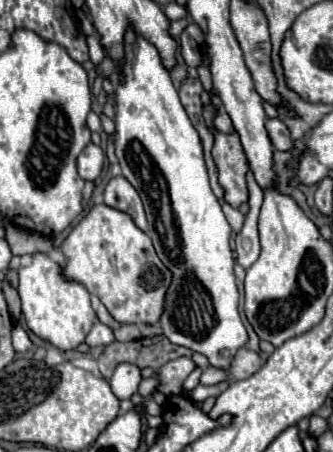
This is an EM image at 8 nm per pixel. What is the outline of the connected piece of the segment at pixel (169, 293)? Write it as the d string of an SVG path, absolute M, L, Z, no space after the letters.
M128 30L126 34L126 64L122 68L122 74L124 74L124 82L120 82L116 86L116 156L120 160L120 168L122 168L122 176L136 188L136 192L140 194L142 198L142 204L144 204L144 210L146 210L146 218L148 218L148 236L152 238L152 244L154 244L154 250L158 254L158 258L162 260L162 264L172 272L172 282L170 282L170 288L166 290L166 300L164 300L164 310L162 310L162 316L160 316L160 328L162 328L162 334L176 346L184 346L184 348L190 348L192 352L200 352L208 358L208 364L214 366L214 368L220 368L220 370L228 370L230 368L230 358L220 358L220 350L230 350L230 354L234 356L246 342L248 342L248 332L240 320L240 314L238 314L238 286L236 286L236 276L234 276L234 258L232 258L232 248L230 248L230 234L232 234L232 228L222 212L222 206L218 202L218 198L214 196L212 188L210 188L210 180L208 180L208 170L206 170L206 162L204 162L204 148L202 148L202 140L196 132L196 128L192 126L184 106L180 104L180 98L178 98L178 92L170 80L170 74L166 72L166 68L162 66L160 62L160 54L158 50L148 42L144 40L142 36L136 36L132 30Z

